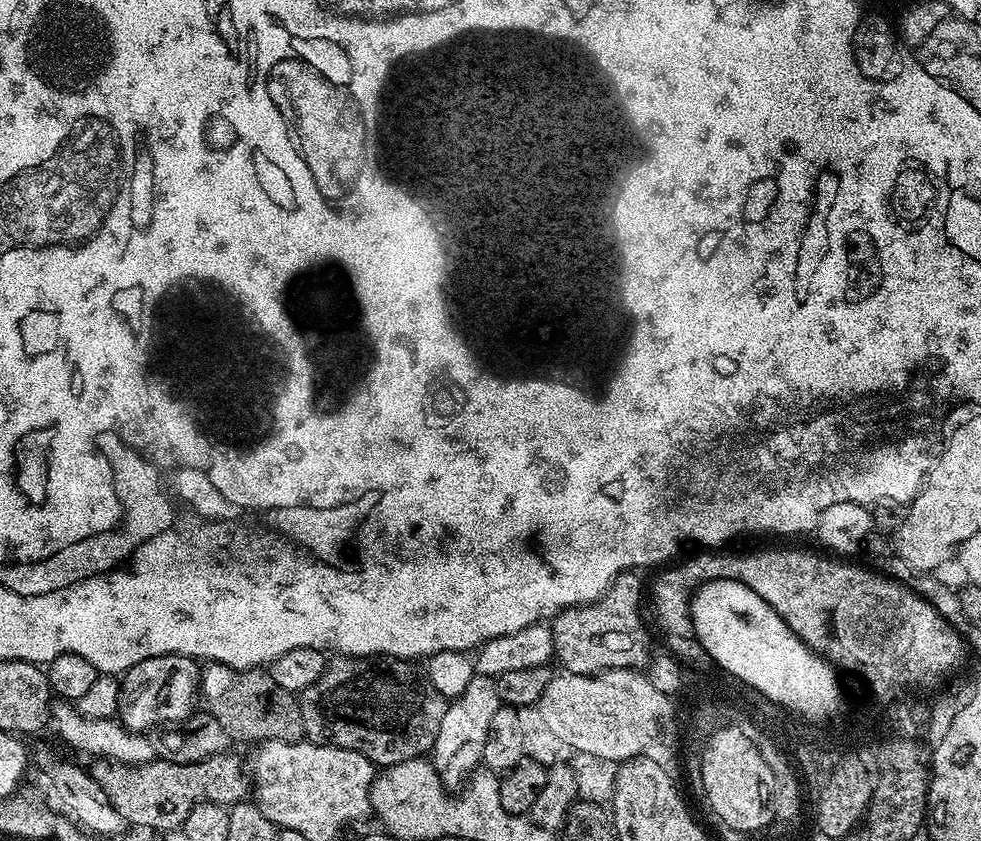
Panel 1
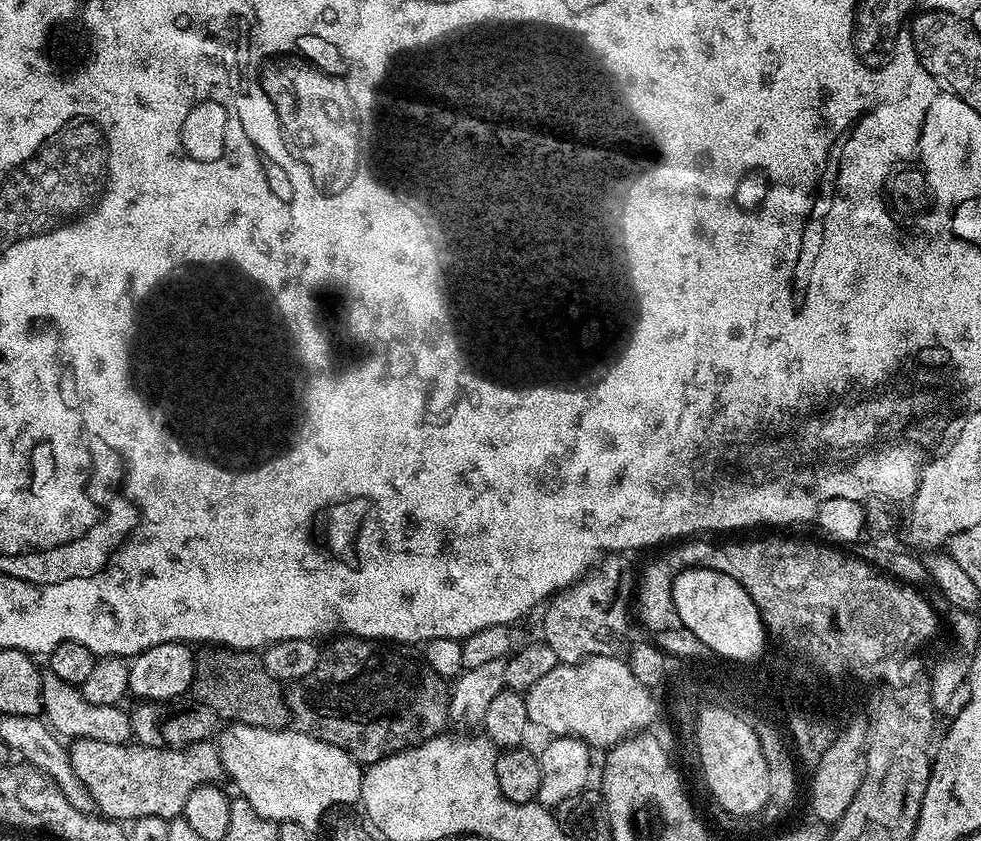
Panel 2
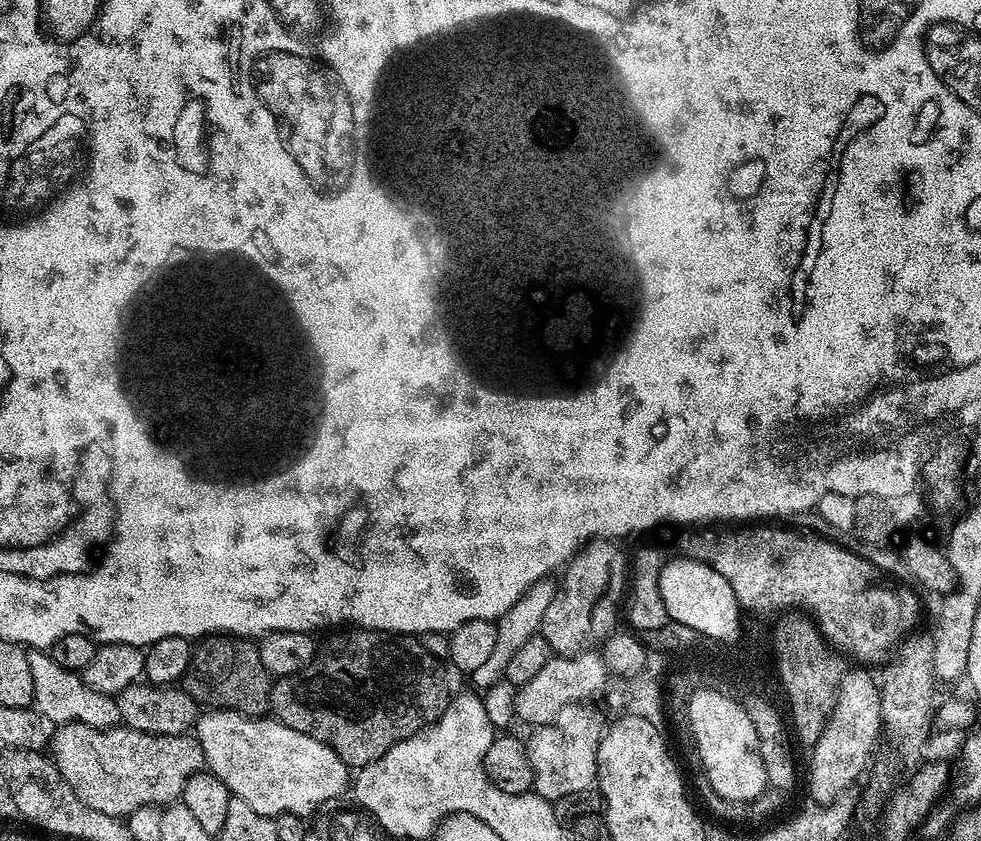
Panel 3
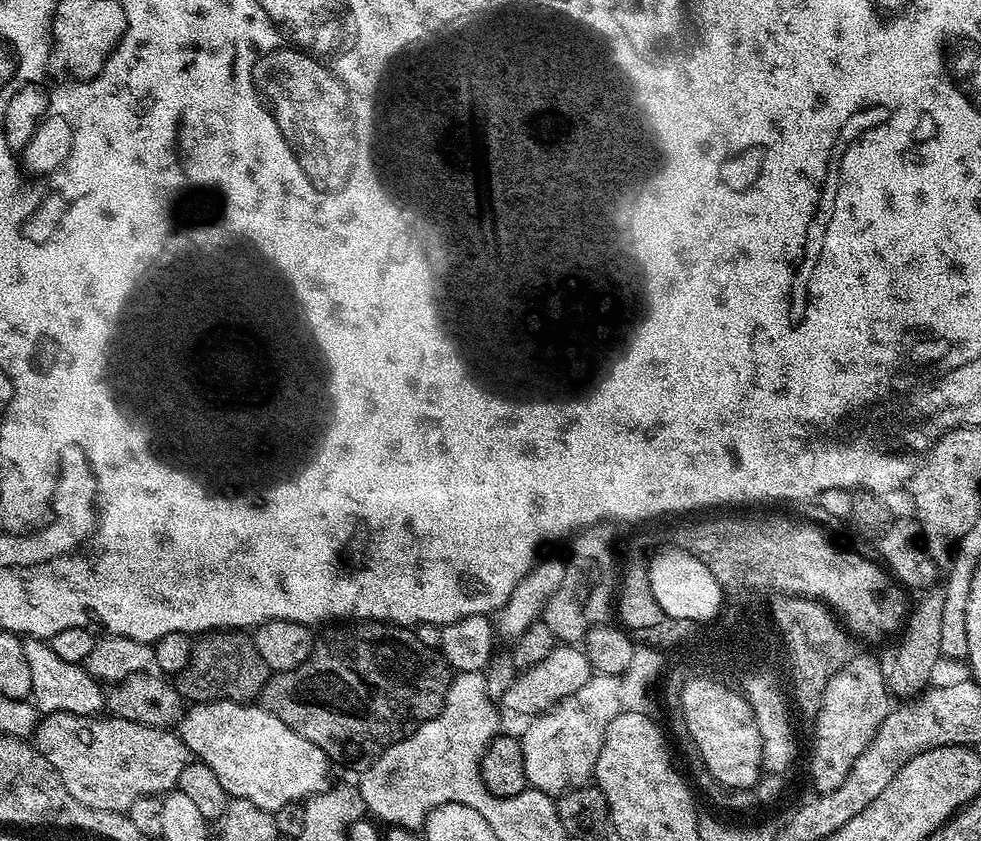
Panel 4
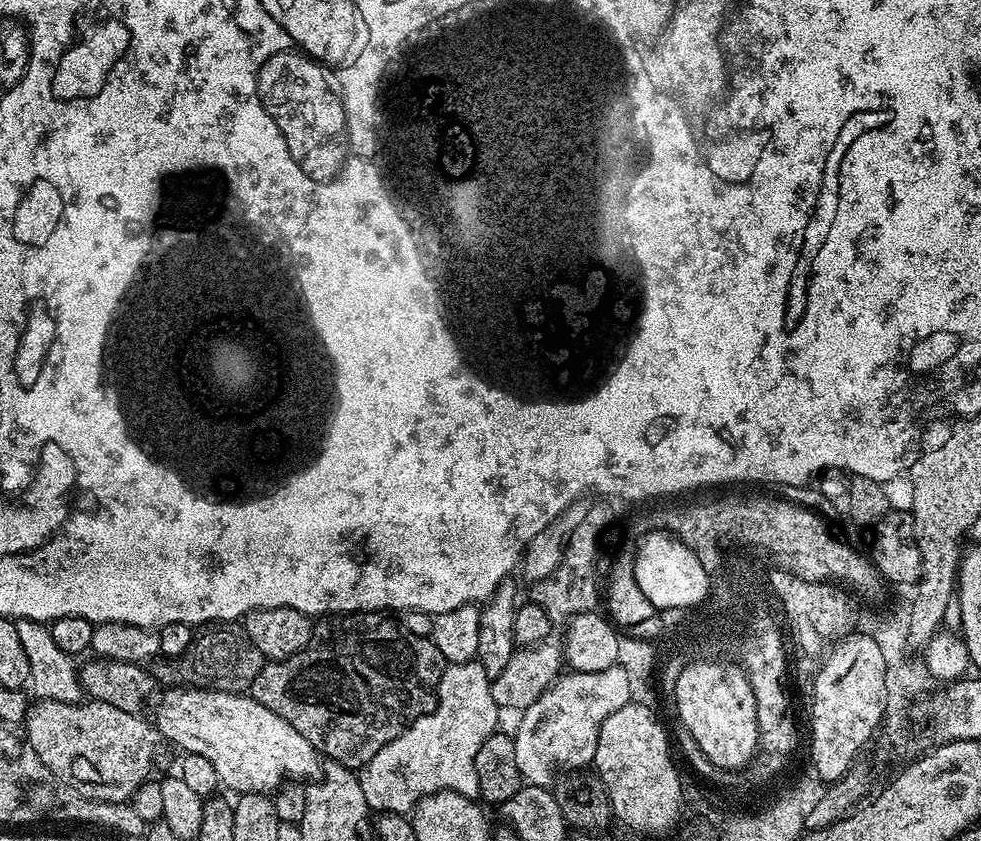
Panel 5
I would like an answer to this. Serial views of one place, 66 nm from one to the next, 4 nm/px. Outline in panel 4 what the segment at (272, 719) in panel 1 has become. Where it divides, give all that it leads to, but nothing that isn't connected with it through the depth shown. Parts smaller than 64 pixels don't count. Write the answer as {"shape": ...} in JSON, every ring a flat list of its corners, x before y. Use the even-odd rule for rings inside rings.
{"shape":[[217,630,205,632,192,645,192,657,186,667,175,673,174,683,178,694,185,701,205,704,211,700,232,700,235,704,247,704,259,697,269,678,266,662,262,662,262,654,258,654,255,639,244,630]]}

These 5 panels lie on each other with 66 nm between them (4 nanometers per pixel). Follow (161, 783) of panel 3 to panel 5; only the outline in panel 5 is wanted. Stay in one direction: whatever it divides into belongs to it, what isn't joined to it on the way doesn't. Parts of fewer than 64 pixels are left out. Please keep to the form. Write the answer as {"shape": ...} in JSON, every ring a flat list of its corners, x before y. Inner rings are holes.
{"shape":[[91,698,78,704,37,699,22,721,22,732,28,744,34,746,34,754,38,754,38,758,46,762,48,769,78,794,82,794,87,800,122,804,131,801,136,791,151,777,148,775,152,772,152,759,156,756,158,733,142,717,135,712,118,710,118,706,110,706,110,702]]}

